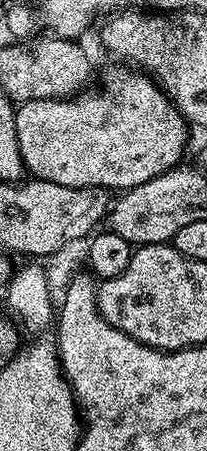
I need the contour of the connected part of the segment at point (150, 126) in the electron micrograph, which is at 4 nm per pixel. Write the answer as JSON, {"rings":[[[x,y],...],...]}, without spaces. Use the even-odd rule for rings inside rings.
{"rings":[[[118,67],[122,69],[110,69],[102,77],[102,86],[98,93],[83,91],[77,97],[63,97],[61,99],[51,99],[49,101],[24,101],[16,109],[16,139],[20,139],[20,155],[24,159],[27,170],[37,180],[60,183],[64,187],[100,187],[107,191],[125,191],[132,187],[140,187],[140,183],[148,183],[148,179],[156,179],[164,175],[169,169],[175,168],[182,157],[182,152],[186,149],[186,128],[188,122],[173,101],[162,91],[161,85],[153,77],[133,68]]]}

